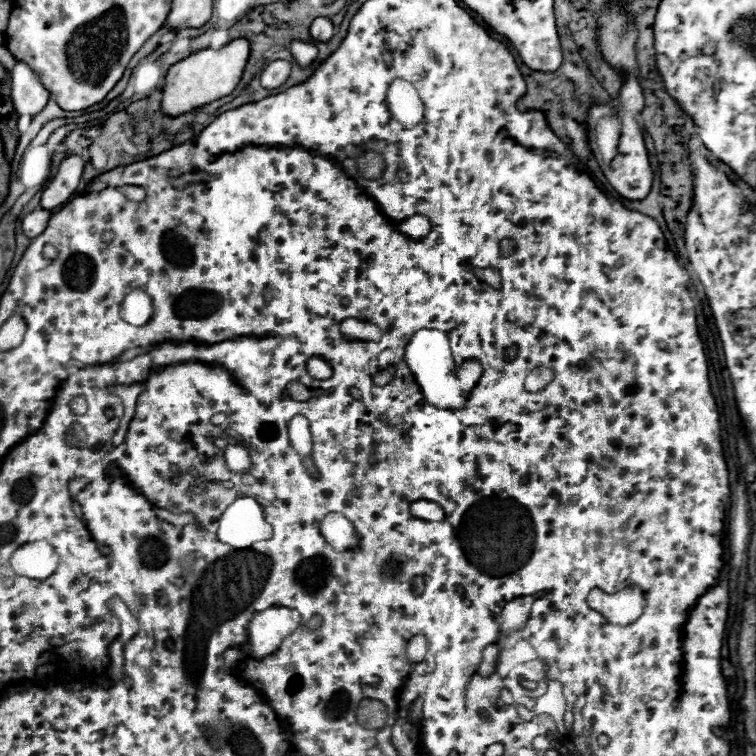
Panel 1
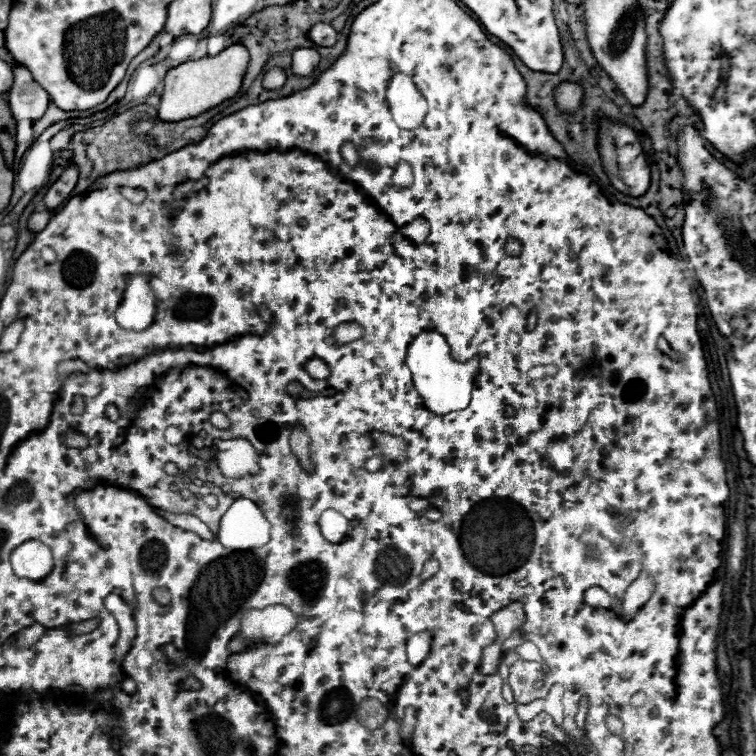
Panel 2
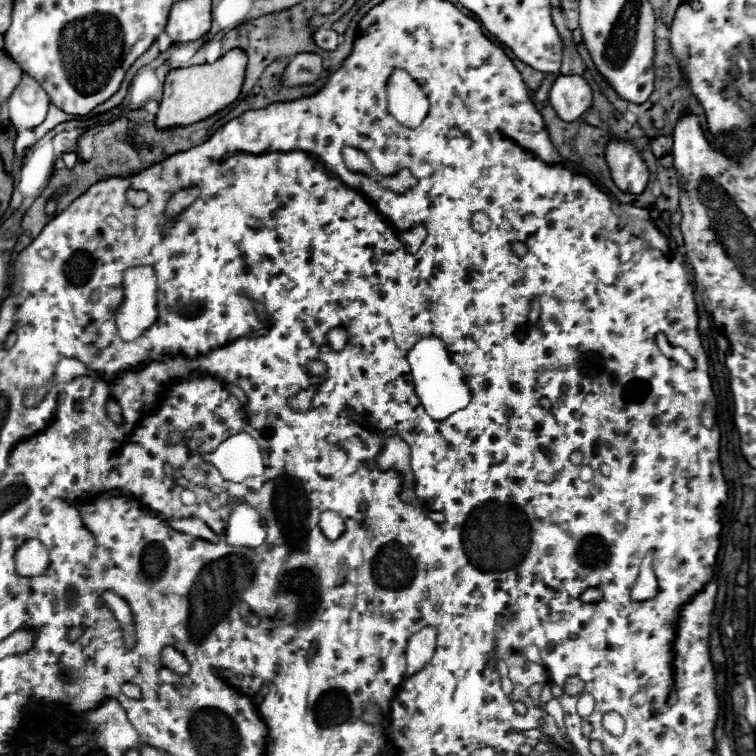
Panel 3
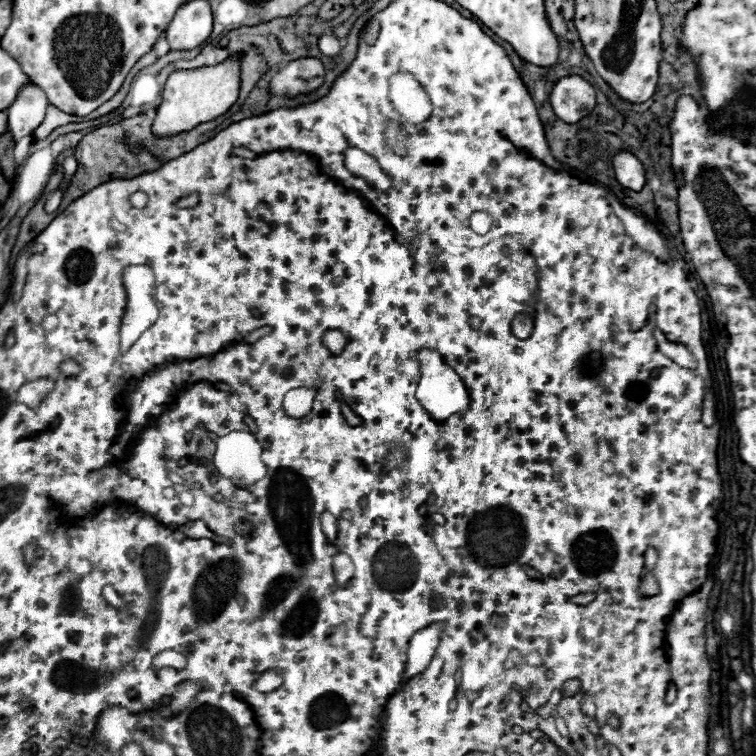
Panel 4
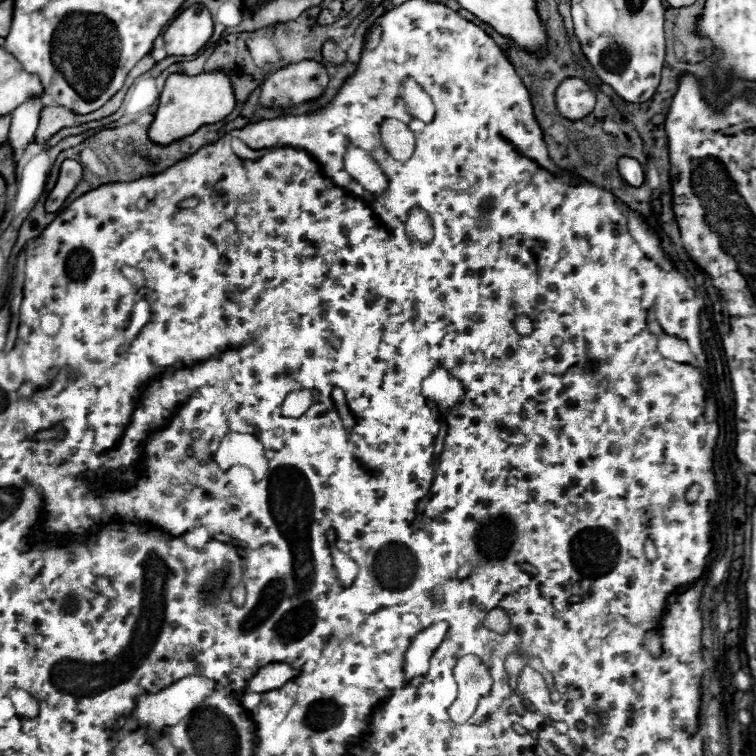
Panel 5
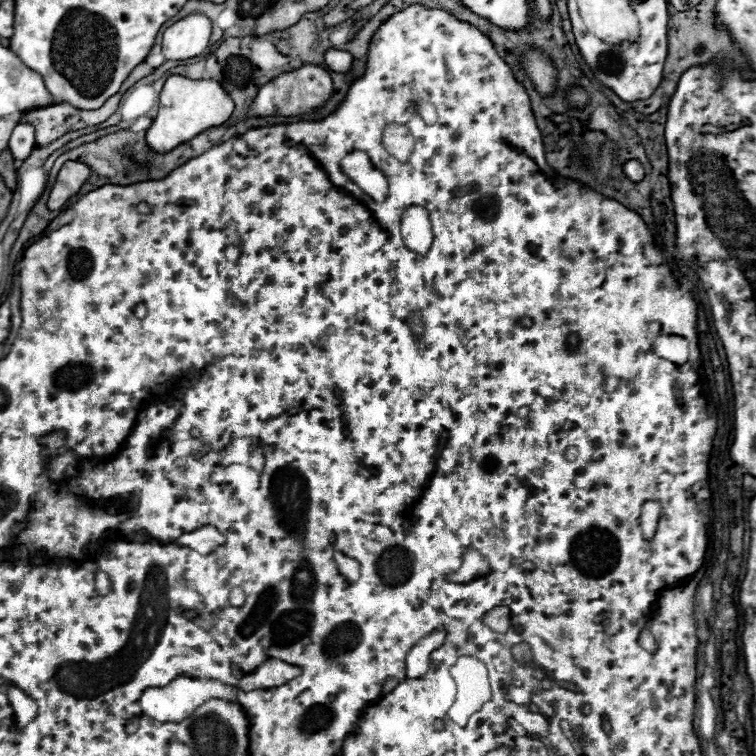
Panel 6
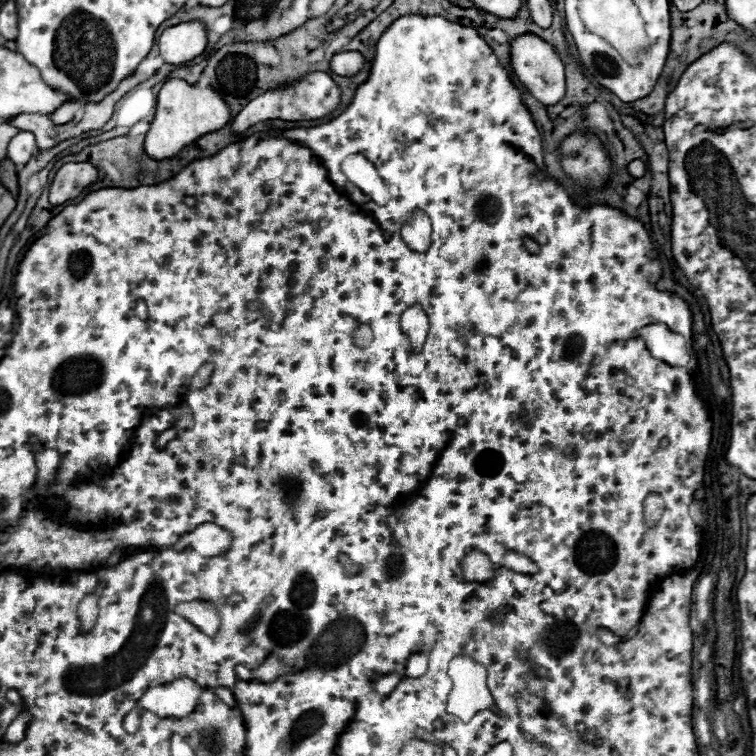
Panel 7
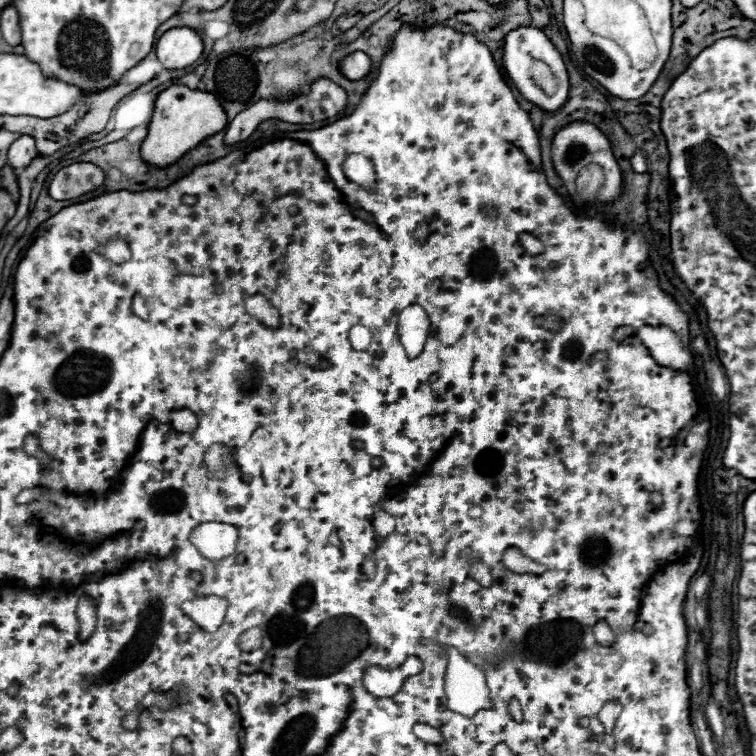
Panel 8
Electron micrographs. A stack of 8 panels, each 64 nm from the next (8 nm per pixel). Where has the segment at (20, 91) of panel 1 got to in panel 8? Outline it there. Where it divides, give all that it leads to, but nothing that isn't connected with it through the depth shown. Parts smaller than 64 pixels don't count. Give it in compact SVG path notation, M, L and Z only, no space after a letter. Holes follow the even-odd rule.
M22 134L20 138L16 138L8 148L8 164L12 168L26 168L36 156L38 156L36 142L28 134Z

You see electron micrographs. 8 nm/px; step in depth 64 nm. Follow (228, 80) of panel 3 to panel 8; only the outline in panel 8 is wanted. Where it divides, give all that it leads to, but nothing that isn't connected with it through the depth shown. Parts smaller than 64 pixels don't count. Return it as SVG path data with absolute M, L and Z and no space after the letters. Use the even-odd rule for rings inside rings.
M172 84L164 92L158 94L154 114L148 126L148 134L142 142L142 158L152 166L168 166L174 164L182 154L198 146L204 138L224 130L228 124L228 116L212 92L206 90L190 90L182 84Z

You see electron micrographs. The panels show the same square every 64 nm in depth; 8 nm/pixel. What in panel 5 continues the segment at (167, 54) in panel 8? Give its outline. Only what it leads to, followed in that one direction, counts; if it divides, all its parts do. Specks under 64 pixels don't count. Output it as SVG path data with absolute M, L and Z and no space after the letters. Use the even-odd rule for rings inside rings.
M192 4L182 10L164 32L168 56L196 54L210 40L212 26L212 14L204 4Z

